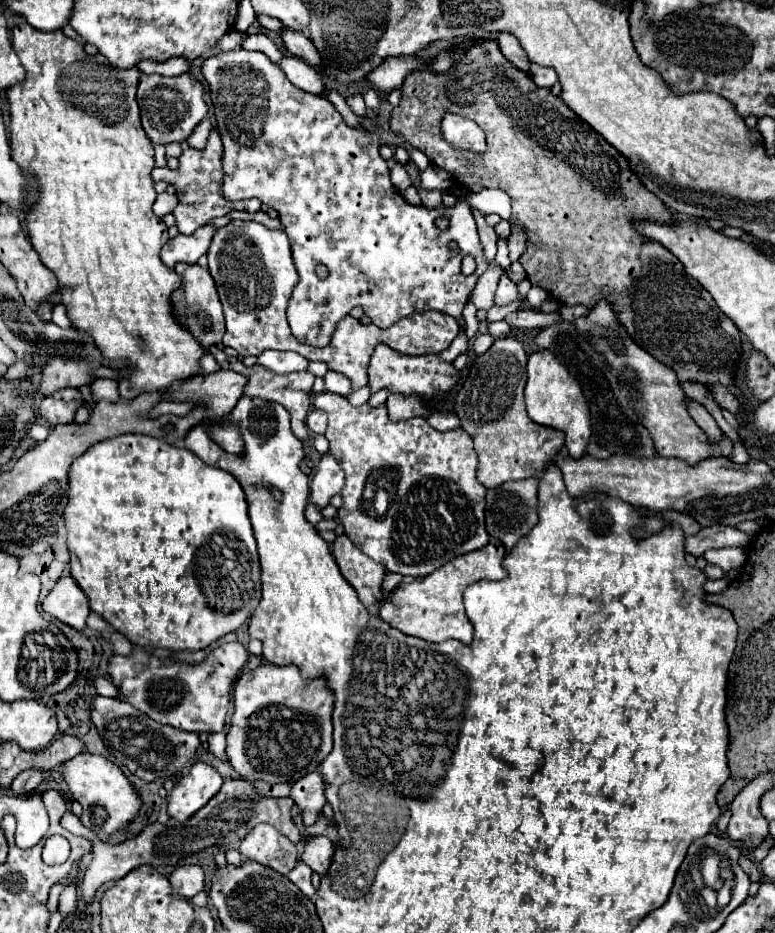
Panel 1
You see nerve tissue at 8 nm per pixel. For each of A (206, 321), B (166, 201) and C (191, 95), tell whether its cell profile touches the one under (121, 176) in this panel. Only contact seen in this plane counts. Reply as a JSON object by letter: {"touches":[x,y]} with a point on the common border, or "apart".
{"A":{"touches":[178,318]},"B":{"touches":[153,209]},"C":{"touches":[139,113]}}

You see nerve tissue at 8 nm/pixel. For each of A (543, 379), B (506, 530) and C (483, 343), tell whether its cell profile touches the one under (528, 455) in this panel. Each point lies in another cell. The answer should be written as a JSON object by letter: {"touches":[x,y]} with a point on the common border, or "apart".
{"A":{"touches":[527,411]},"B":{"touches":[512,479]},"C":{"touches":[488,348]}}

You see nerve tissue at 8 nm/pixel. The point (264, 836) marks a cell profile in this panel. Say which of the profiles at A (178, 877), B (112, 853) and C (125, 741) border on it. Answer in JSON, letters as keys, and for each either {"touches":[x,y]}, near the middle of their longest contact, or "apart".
{"A":"apart","B":{"touches":[274,827]},"C":"apart"}

